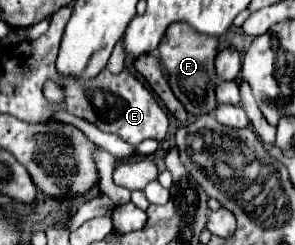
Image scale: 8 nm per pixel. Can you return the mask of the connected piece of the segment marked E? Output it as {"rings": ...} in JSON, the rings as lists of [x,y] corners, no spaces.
{"rings":[[[107,68],[93,80],[67,80],[65,86],[65,110],[95,124],[99,130],[117,134],[129,144],[139,144],[147,138],[161,142],[167,134],[169,120],[149,88],[145,88],[131,72],[123,70],[121,74],[111,74]]]}

